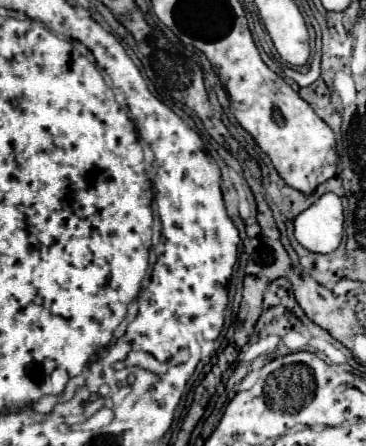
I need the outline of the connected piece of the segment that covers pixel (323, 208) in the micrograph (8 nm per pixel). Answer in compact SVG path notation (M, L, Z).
M334 193L322 195L294 221L294 235L298 243L314 253L332 253L334 249L338 249L342 233L344 233L342 201Z

